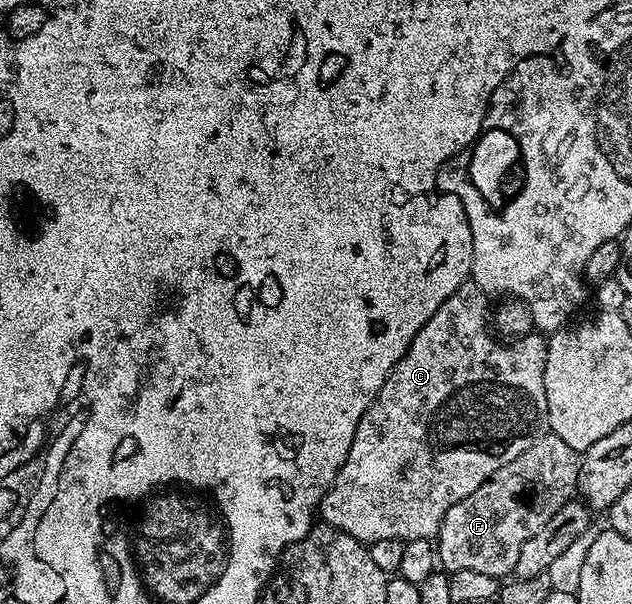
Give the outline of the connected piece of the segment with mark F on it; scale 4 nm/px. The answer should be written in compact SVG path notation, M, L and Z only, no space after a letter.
M545 433L526 453L502 465L470 497L458 501L447 513L438 536L438 563L445 572L471 569L500 579L513 574L522 545L577 494L581 452L570 449L566 441Z

